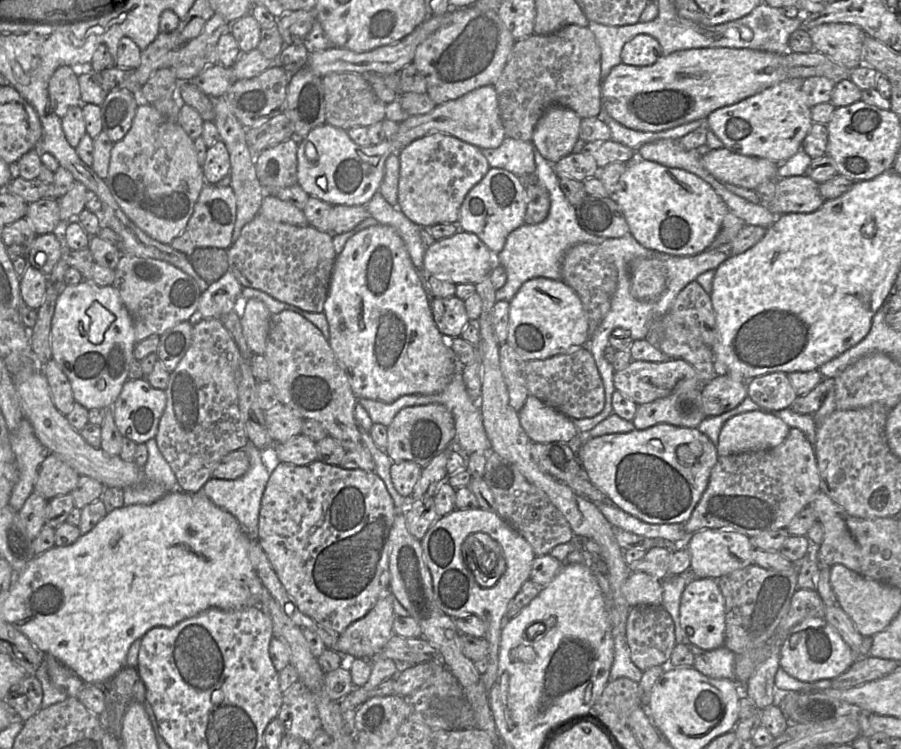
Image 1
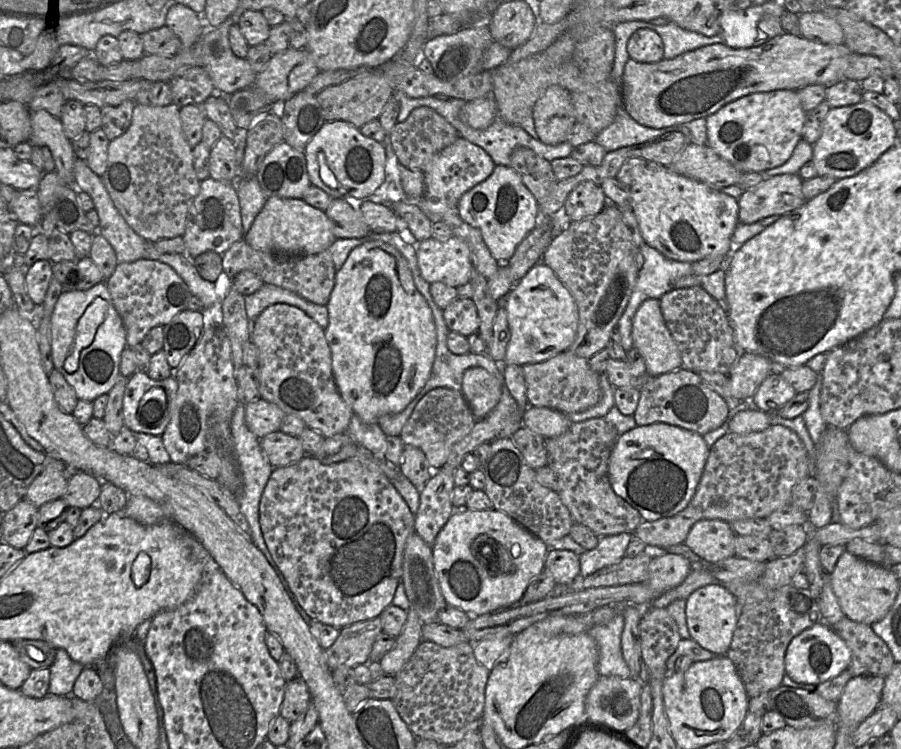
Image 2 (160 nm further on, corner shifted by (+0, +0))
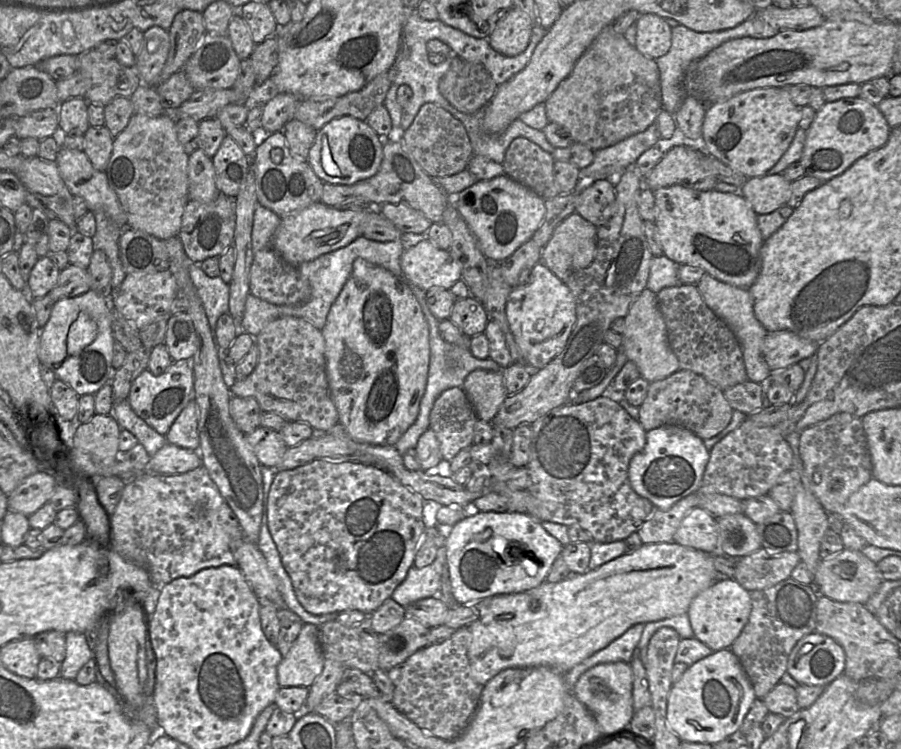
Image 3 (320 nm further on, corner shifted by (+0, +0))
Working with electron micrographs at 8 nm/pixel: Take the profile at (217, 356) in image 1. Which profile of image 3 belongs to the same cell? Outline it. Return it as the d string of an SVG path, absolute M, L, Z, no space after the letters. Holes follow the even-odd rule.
M194 399L174 420L165 438L169 444L187 450L199 451L198 406Z

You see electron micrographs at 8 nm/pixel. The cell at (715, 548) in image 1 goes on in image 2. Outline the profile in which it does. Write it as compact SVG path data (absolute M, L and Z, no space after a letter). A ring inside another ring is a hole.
M702 519L691 527L684 544L705 563L715 564L735 556L735 536L729 523L719 519Z

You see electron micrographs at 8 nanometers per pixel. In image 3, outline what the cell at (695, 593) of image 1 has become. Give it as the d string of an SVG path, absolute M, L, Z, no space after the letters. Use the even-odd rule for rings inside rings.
M734 579L716 581L699 593L690 603L687 615L694 637L712 651L730 649L747 623L751 612L751 592Z

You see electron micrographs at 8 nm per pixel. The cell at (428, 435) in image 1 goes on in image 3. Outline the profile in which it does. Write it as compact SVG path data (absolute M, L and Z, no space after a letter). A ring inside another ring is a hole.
M450 388L443 391L435 400L429 415L429 429L431 429L439 442L442 462L449 462L462 449L473 444L474 426L477 421L476 412L462 388Z

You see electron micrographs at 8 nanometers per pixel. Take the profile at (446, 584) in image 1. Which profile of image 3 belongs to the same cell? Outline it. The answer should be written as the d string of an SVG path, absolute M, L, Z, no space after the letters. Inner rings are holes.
M471 510L467 514L465 518L457 522L455 525L450 527L446 532L445 538L445 549L446 549L446 563L447 563L447 575L449 579L449 584L451 588L451 593L453 600L458 605L465 605L470 603L479 602L485 598L489 598L499 594L511 594L511 593L520 593L532 588L539 586L546 580L546 576L548 575L553 562L561 555L561 551L563 550L564 546L557 540L555 537L550 535L546 530L542 527L541 521L535 519L529 515L518 513L518 512L482 512L482 511L475 511ZM485 529L491 529L492 535L489 539L485 541L478 541L475 539L475 534L481 533Z

